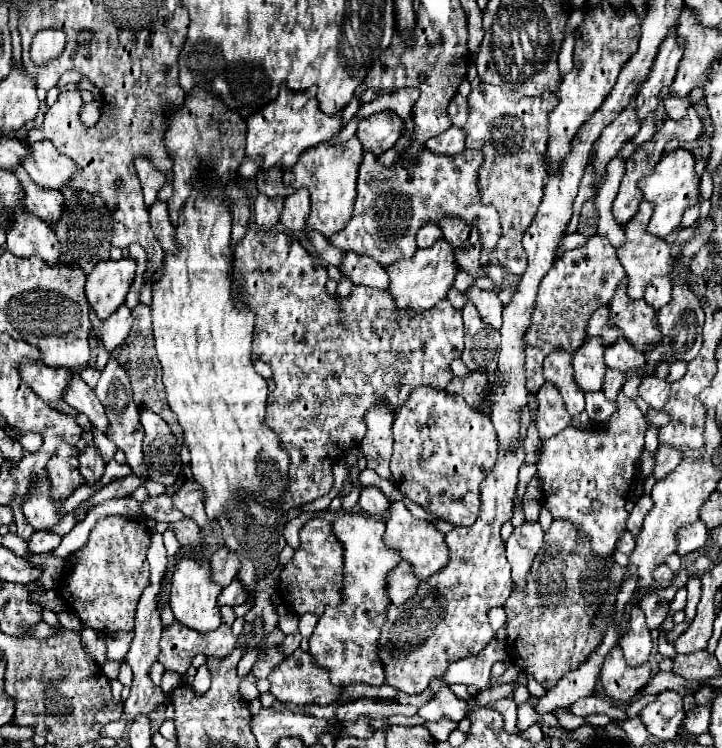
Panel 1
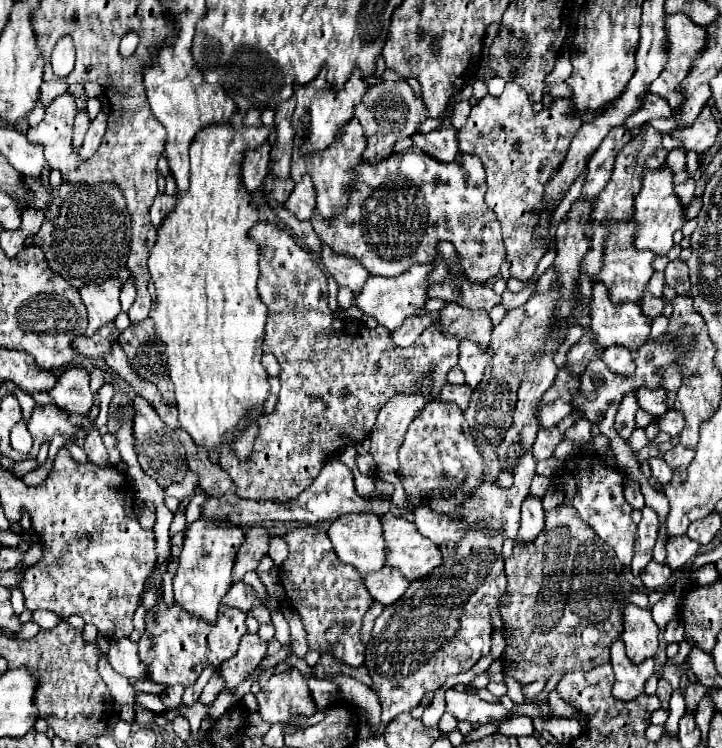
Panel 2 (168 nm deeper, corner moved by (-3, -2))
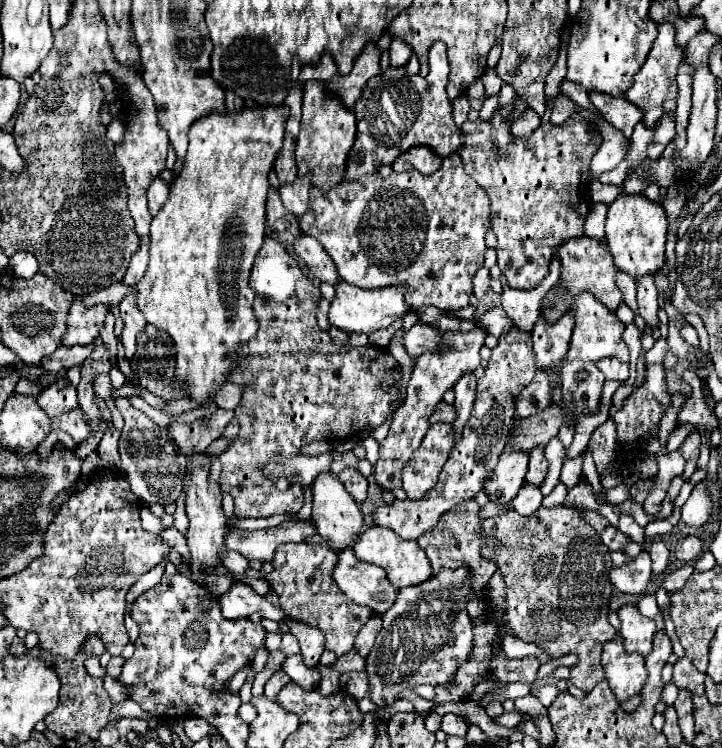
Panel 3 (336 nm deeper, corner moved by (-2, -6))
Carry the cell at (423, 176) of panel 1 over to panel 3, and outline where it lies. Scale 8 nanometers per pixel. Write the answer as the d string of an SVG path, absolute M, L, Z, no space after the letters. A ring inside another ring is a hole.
M406 170L406 172L392 172L386 178L380 174L366 174L362 178L356 178L356 180L342 180L340 184L336 184L328 192L316 192L316 188L312 188L308 212L304 216L300 216L298 222L300 222L300 228L304 234L316 238L324 246L324 250L334 260L338 274L344 282L356 284L360 288L382 288L382 286L406 284L408 290L413 290L405 295L405 300L412 310L428 305L438 306L442 310L460 310L460 308L466 308L470 304L474 274L484 264L484 254L486 254L484 236L490 230L490 200L486 196L484 188L478 186L478 182L472 176L468 176L464 170L438 170L430 176L424 176L416 170Z

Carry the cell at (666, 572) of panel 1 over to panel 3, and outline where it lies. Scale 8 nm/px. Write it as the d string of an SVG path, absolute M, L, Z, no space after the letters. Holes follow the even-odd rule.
M640 552L632 564L614 568L610 572L610 576L612 576L612 584L620 592L642 594L652 580L652 560L650 560L648 552Z

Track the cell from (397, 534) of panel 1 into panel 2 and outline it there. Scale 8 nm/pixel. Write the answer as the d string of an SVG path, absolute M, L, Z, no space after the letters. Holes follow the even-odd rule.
M387 514L381 516L381 524L385 538L385 564L399 568L409 582L429 574L443 562L441 550L431 540L425 540L413 522Z

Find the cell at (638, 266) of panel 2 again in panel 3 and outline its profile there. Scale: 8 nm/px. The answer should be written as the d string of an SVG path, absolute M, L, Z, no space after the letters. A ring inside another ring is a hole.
M590 236L570 238L570 240L560 248L558 256L560 256L560 260L562 260L562 274L560 274L560 276L564 276L564 280L568 280L568 288L570 288L570 290L568 290L568 296L564 296L564 300L560 302L560 308L556 308L556 312L562 310L562 308L568 308L570 302L572 302L572 296L578 296L580 292L586 292L586 290L592 292L592 294L594 294L602 304L606 304L606 306L612 308L612 310L616 310L616 308L624 302L622 292L620 292L620 288L616 286L616 274L618 274L620 270L614 266L614 260L612 260L612 254L610 254L606 242L600 242L600 240L590 238Z

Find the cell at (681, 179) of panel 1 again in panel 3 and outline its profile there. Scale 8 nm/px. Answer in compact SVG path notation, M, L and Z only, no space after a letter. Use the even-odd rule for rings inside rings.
M620 194L608 206L606 218L606 242L614 256L616 268L632 278L642 278L654 274L664 266L664 246L666 246L668 218L660 202L646 198L644 194Z

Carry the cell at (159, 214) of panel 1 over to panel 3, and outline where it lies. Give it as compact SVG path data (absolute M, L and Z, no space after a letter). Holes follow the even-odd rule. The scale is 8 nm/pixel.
M156 178L150 184L150 188L148 188L148 208L150 208L150 214L156 216L166 200L168 200L168 184L164 180Z

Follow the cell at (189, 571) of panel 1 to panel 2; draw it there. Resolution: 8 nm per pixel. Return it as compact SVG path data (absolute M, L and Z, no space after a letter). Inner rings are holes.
M195 520L185 532L185 544L179 556L179 568L173 578L175 602L181 604L189 614L203 618L205 622L217 620L217 608L221 598L229 592L233 578L231 570L235 564L237 548L243 544L243 530L225 522L225 524L209 524L209 520Z

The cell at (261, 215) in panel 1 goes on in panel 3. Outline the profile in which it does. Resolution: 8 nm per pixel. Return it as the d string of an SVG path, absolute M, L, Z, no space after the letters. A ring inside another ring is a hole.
M290 134L284 136L284 146L276 158L276 176L280 180L280 186L292 184L296 180L296 162L294 162L294 138Z

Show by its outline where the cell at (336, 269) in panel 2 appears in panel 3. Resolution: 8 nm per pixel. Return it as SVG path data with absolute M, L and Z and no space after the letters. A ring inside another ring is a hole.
M302 236L294 244L294 252L304 260L304 264L312 270L312 274L320 282L328 282L336 286L340 282L340 276L336 272L336 266L332 264L332 258L324 252L322 244L318 244L312 236Z

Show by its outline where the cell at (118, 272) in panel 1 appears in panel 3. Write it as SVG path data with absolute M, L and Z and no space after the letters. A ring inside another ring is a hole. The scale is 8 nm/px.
M76 298L68 314L68 332L64 334L62 344L64 346L92 344L94 338L100 336L100 330L104 328L106 314L108 314L106 304L86 306L82 298Z

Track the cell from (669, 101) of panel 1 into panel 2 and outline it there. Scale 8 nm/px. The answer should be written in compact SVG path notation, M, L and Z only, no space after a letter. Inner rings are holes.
M649 94L645 96L645 104L641 104L641 108L637 108L637 112L633 112L633 116L629 116L629 120L625 120L625 128L639 128L643 126L647 120L653 118L671 118L673 110L669 108L667 100L657 96L657 94Z

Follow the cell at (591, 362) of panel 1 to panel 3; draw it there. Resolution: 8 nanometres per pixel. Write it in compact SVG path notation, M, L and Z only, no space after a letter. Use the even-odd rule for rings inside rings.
M506 446L506 450L500 456L500 464L496 466L496 472L492 472L488 484L484 486L484 490L490 494L492 500L498 502L514 500L528 472L528 456L530 452L522 452L514 446Z

